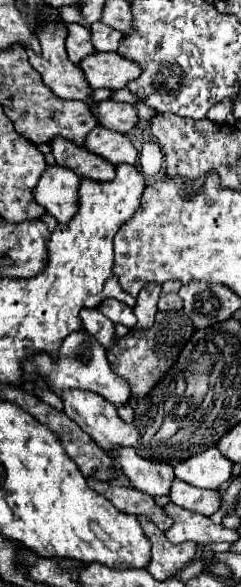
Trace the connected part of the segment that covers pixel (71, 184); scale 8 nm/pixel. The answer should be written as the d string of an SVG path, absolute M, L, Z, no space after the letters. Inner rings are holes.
M61 165L47 167L35 187L35 199L39 199L39 205L43 205L57 223L65 225L77 213L79 181L81 179L71 173L71 169L63 169Z

